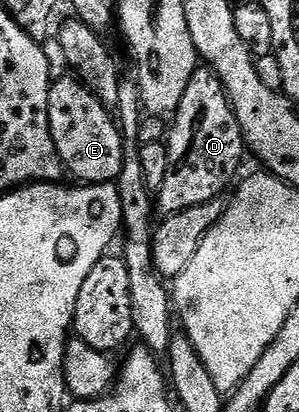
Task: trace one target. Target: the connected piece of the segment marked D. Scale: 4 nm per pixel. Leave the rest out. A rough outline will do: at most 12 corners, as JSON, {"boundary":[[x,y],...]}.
{"boundary":[[196,68],[165,140],[163,214],[220,199],[243,131],[221,78]]}

